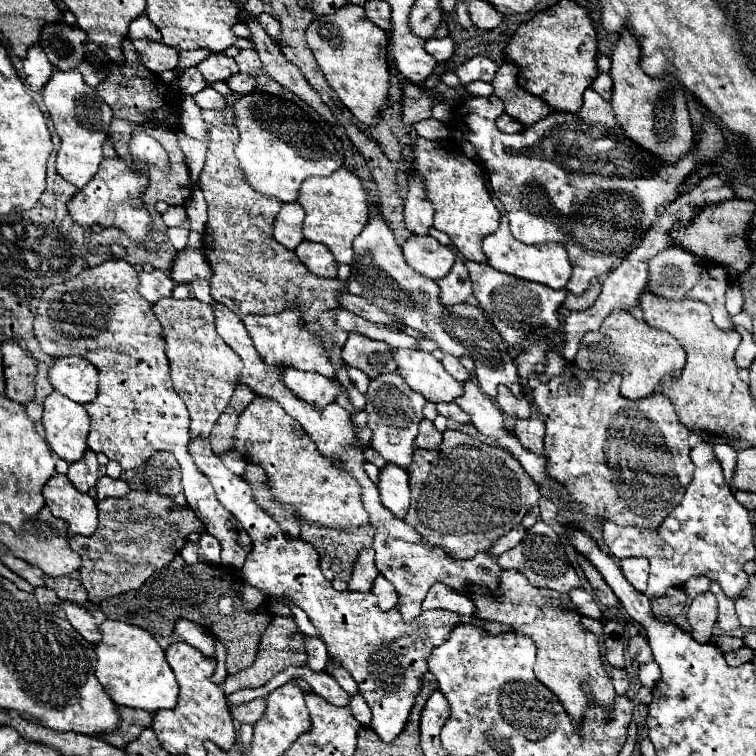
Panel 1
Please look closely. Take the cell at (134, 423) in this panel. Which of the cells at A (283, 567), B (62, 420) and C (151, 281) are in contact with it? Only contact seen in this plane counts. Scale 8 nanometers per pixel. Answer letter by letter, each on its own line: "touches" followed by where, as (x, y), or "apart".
A: touches (219, 502)
B: touches (89, 425)
C: touches (140, 293)

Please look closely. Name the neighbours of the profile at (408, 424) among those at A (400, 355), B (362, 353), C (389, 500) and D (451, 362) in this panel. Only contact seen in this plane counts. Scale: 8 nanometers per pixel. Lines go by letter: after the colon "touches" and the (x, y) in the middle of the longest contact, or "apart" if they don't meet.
A: touches (410, 386)
B: touches (382, 373)
C: touches (397, 465)
D: apart

